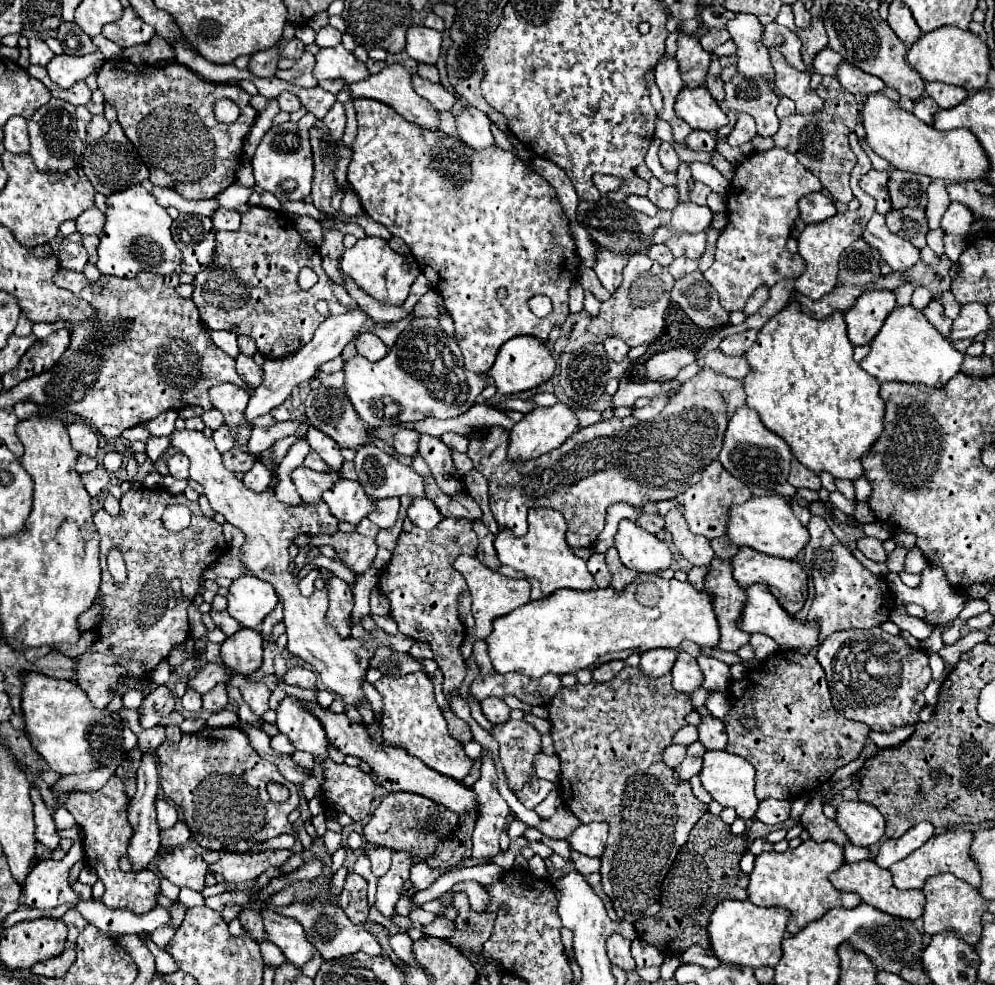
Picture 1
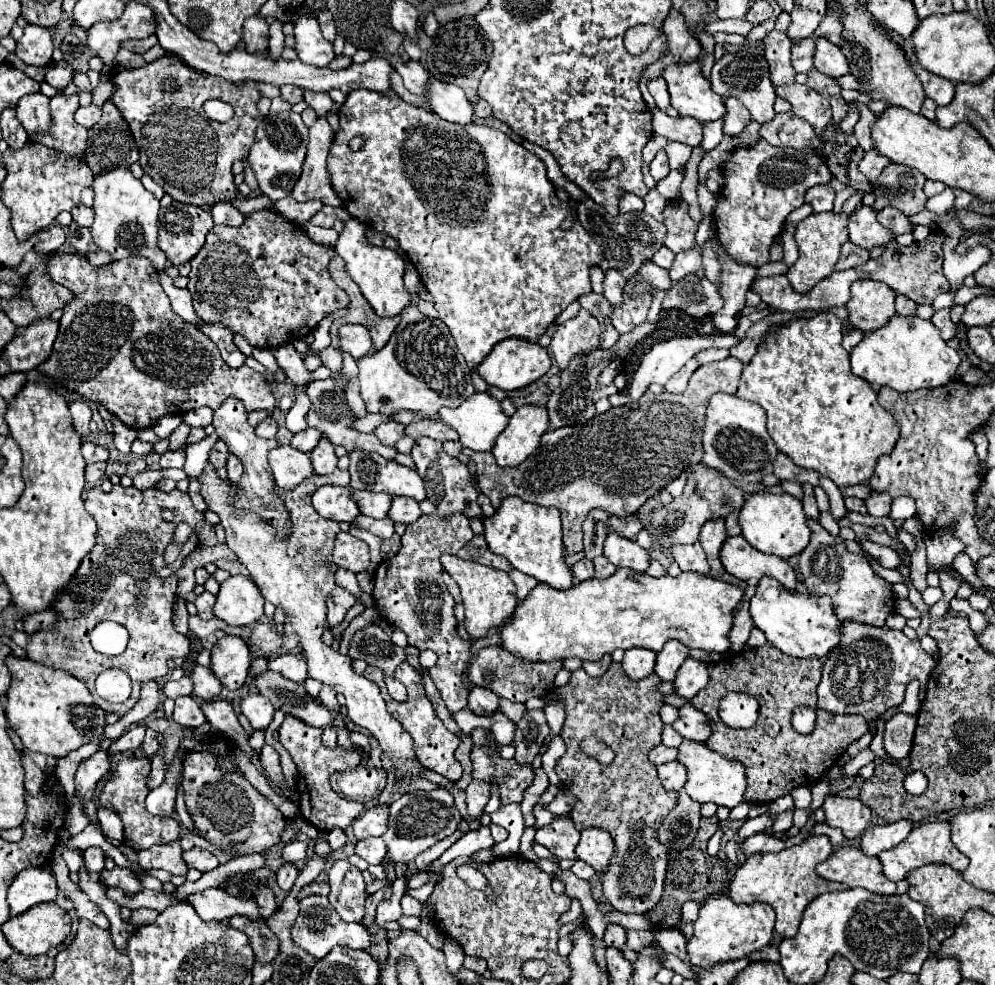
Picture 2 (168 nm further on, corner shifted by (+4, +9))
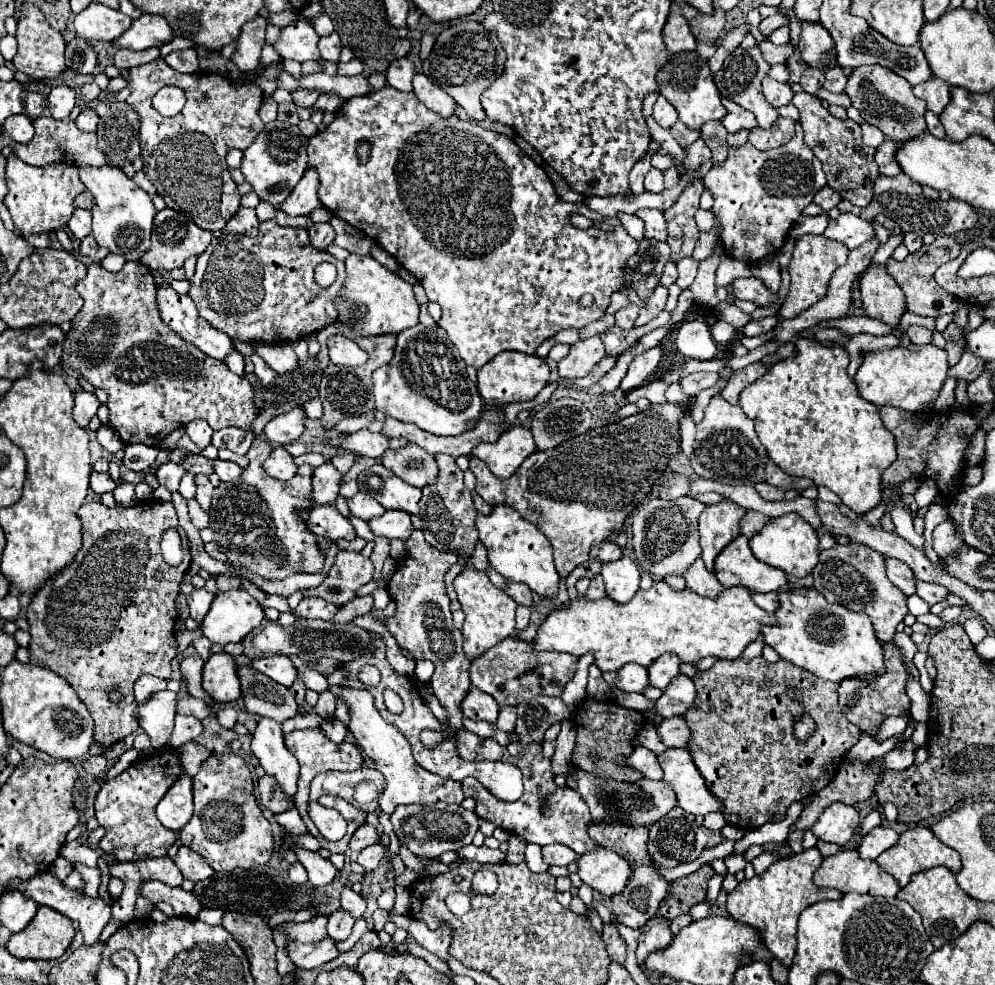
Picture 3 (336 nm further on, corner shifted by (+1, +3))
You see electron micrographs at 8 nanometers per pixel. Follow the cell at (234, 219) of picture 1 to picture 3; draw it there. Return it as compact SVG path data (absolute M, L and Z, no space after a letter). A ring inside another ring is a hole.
M240 207L234 213L234 217L226 223L226 229L224 231L226 233L240 233L240 235L254 237L254 235L258 235L258 225L260 225L260 221L256 217L256 211L254 209Z

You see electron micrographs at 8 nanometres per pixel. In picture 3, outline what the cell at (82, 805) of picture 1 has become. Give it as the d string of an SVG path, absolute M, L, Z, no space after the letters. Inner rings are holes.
M90 755L90 757L86 757L82 767L86 769L86 773L90 773L94 777L100 777L106 771L106 759L102 755Z

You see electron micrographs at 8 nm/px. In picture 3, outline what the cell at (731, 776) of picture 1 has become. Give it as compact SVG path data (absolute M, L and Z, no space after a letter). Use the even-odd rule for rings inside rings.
M666 749L658 755L658 763L664 771L662 781L674 791L678 807L692 815L720 811L722 803L718 803L718 799L714 799L714 795L706 789L704 779L686 749Z

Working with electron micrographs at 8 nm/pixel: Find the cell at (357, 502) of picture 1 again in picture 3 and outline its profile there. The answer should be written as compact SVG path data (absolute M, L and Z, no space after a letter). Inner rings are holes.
M314 505L310 515L308 515L308 529L318 535L318 537L326 537L330 541L338 541L338 539L356 539L356 531L352 527L352 523L342 517L336 507L328 505L328 507L320 507Z

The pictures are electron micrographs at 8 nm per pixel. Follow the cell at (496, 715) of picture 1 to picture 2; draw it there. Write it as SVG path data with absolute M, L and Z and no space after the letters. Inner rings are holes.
M473 687L467 705L475 715L491 715L499 709L499 697L483 687Z

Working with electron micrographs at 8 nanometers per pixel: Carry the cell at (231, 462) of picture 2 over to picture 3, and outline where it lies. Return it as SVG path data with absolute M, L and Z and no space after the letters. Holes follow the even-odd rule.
M214 459L214 473L220 477L220 481L234 481L240 477L242 469L232 463L232 461L222 461L222 459Z

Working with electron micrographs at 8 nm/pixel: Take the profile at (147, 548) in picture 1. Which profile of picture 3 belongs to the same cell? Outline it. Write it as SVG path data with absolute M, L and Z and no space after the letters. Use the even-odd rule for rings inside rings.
M100 501L84 503L78 509L78 517L82 521L82 547L78 555L66 565L58 575L50 577L44 587L36 591L30 603L30 615L36 621L30 621L30 663L50 669L62 679L70 683L76 691L80 701L88 707L94 719L94 743L100 747L110 747L132 731L138 729L138 721L132 715L136 709L134 701L134 681L144 673L170 679L172 673L172 659L176 657L174 649L174 625L176 625L176 607L174 599L180 593L178 583L182 581L188 565L190 565L190 551L188 539L182 537L182 553L184 559L180 565L172 567L164 561L158 549L158 535L166 529L178 529L178 517L172 503L162 501L144 501L132 507L114 505L112 509L104 507ZM154 571L162 571L162 581L154 581ZM118 689L122 699L112 701L108 691Z

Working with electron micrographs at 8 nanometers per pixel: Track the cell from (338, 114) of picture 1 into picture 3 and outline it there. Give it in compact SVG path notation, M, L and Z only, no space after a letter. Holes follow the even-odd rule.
M308 169L300 183L292 189L288 199L278 205L278 211L284 211L290 217L300 217L300 215L310 215L316 207L322 207L318 203L318 175L314 169Z

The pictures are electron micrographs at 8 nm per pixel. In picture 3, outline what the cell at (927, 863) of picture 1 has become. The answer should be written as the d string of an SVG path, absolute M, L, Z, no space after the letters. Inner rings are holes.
M914 827L914 829L904 831L904 833L900 835L898 843L896 843L894 847L886 849L886 851L876 859L876 863L878 863L884 871L888 871L888 873L900 883L900 887L904 887L904 885L908 883L908 879L910 879L914 873L920 873L922 869L932 869L932 867L936 867L936 865L946 865L952 873L956 873L956 871L962 867L960 855L958 855L954 849L946 847L944 843L940 843L940 841L932 835L932 831L926 829L926 827Z

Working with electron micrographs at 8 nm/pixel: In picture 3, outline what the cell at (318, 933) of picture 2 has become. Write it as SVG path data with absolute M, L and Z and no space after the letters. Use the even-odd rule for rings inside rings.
M324 939L320 943L310 943L310 945L298 943L298 941L288 941L286 951L288 951L290 961L300 969L314 969L314 967L320 967L320 965L332 961L334 957L338 957L336 941L332 941L332 939Z

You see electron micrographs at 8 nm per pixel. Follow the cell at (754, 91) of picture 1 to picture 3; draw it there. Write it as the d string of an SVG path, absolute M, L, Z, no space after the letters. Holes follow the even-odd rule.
M754 45L750 49L742 49L742 47L736 47L724 61L722 69L714 75L714 83L720 91L722 97L726 99L732 99L734 103L738 103L740 107L752 111L756 115L756 121L762 129L768 129L774 125L774 121L778 119L778 111L774 107L770 107L770 103L764 99L762 95L762 89L760 89L760 81L766 77L766 71L770 69L770 63L766 63L766 59L762 57L760 53L760 47Z

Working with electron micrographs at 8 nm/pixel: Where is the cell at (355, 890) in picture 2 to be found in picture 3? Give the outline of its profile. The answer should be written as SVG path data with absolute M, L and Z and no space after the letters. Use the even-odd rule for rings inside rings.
M338 909L328 917L328 935L334 941L344 941L344 939L348 939L352 925L354 925L354 919L348 913Z

